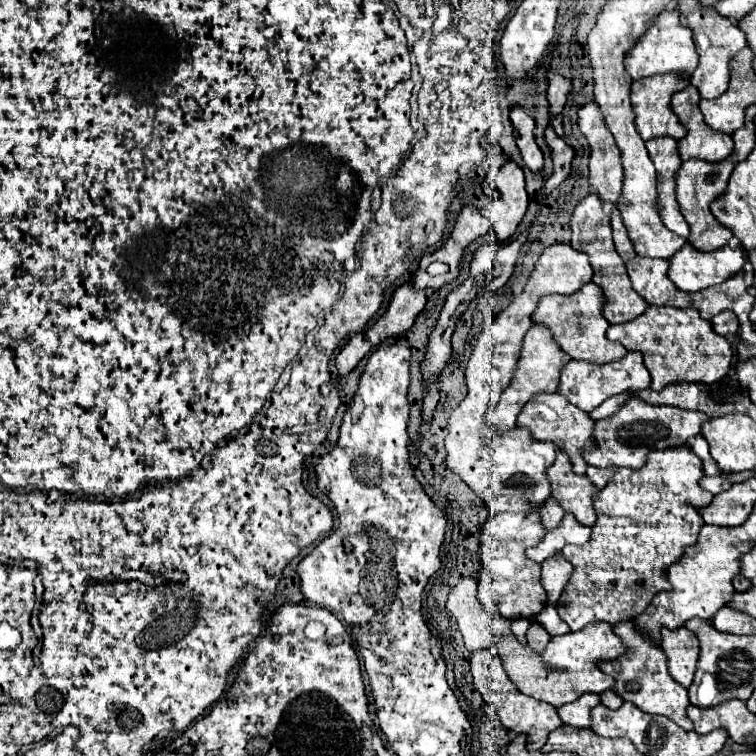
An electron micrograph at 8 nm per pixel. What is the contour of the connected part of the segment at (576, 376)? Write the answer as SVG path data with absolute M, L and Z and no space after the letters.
M629 351L625 357L611 361L607 365L595 365L591 361L577 361L577 359L569 361L561 371L561 383L559 383L557 391L563 393L579 409L593 411L609 397L615 397L625 391L639 393L649 387L651 387L651 375L647 373L647 369L643 365L643 355L639 355L639 351Z

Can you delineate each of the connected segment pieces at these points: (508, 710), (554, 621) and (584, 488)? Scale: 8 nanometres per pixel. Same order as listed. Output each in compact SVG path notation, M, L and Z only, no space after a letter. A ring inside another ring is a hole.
M481 649L475 651L471 655L471 675L473 675L473 683L477 687L477 691L483 695L483 699L495 709L495 713L499 715L501 723L515 733L527 733L527 749L541 749L549 737L549 733L553 729L557 729L559 725L563 725L557 709L545 701L537 701L531 699L523 693L519 693L515 689L515 685L509 681L505 669L503 669L503 661L497 655L497 651L493 649ZM491 653L491 659L489 659Z
M545 605L543 613L537 615L537 621L547 629L549 635L565 635L569 633L569 625L557 615L557 609L553 605Z
M557 449L557 459L547 473L553 487L551 493L563 505L563 509L575 513L583 525L593 525L597 517L593 499L599 489L589 481L587 475L577 475L573 471L569 455L563 449Z

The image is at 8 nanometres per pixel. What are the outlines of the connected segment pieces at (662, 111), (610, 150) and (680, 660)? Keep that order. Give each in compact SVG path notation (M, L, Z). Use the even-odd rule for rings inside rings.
M667 73L667 75L655 75L655 77L643 77L643 79L637 79L633 85L631 85L631 103L633 103L633 109L635 109L635 121L637 121L637 129L639 129L639 135L649 141L653 137L663 137L663 135L669 135L669 137L675 137L675 139L683 139L687 135L687 127L679 121L679 117L673 113L671 109L671 97L685 89L691 81L691 75L683 75L683 73Z
M591 101L579 109L579 129L589 139L589 145L591 145L589 181L591 181L593 191L597 191L603 201L617 203L617 199L621 197L621 191L623 191L623 159L621 159L621 151L615 143L615 137L603 119L603 113L601 113L601 107L597 101Z
M685 627L661 629L661 649L667 655L671 677L688 688L699 661L699 641L695 633Z

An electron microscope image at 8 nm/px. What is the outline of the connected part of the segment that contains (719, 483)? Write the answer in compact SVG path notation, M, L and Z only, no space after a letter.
M705 475L705 477L699 481L699 485L701 485L705 491L717 495L717 493L721 493L725 487L729 487L731 483L729 483L727 479L719 477L719 475L713 475L713 477L707 477L707 475Z

